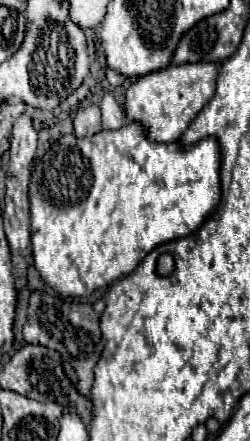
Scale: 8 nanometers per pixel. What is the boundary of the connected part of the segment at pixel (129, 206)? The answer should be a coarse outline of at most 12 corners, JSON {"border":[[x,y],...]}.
{"border":[[62,135],[30,179],[42,281],[88,297],[220,201],[216,139]]}

